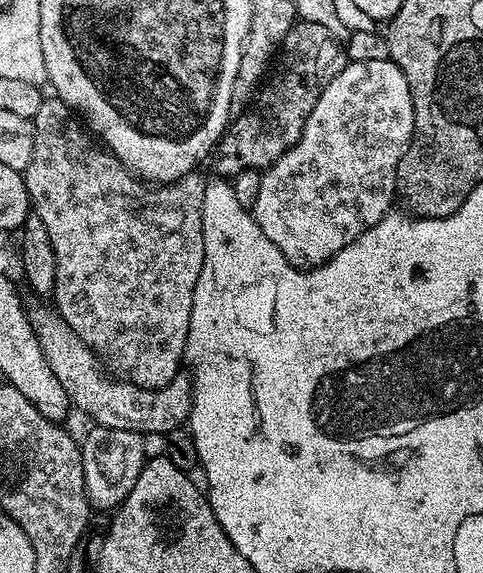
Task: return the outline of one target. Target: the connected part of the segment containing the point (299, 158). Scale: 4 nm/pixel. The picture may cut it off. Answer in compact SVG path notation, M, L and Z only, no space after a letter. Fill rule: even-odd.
M389 58L362 61L361 63L345 62L344 68L329 81L326 89L322 89L322 93L318 97L318 101L314 105L310 117L302 129L299 141L285 155L278 157L278 161L271 163L263 174L261 174L260 184L258 185L258 197L250 209L252 218L255 219L256 224L262 229L262 233L266 233L266 237L270 237L273 245L294 266L307 269L318 267L321 263L327 261L327 259L333 259L342 249L346 249L346 245L350 245L350 241L362 237L362 233L366 233L371 229L382 216L388 214L390 208L393 206L392 195L394 199L394 196L397 194L396 170L398 169L398 161L404 156L404 150L408 148L408 142L412 140L413 129L414 105L410 97L410 85L406 85L406 77L398 64L393 63Z

